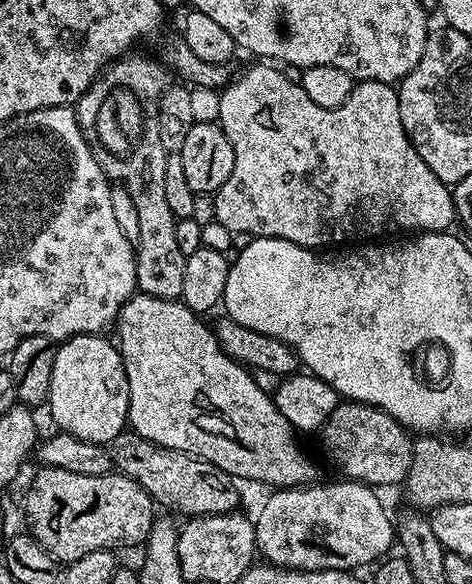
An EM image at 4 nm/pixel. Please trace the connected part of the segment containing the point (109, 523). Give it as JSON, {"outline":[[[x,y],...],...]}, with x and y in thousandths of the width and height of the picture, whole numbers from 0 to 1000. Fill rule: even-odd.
{"outline":[[[95,798],[81,805],[57,841],[61,913],[127,966],[163,961],[191,943],[242,938],[242,930],[294,930],[318,918],[331,870],[311,841],[271,813],[182,813]]]}

